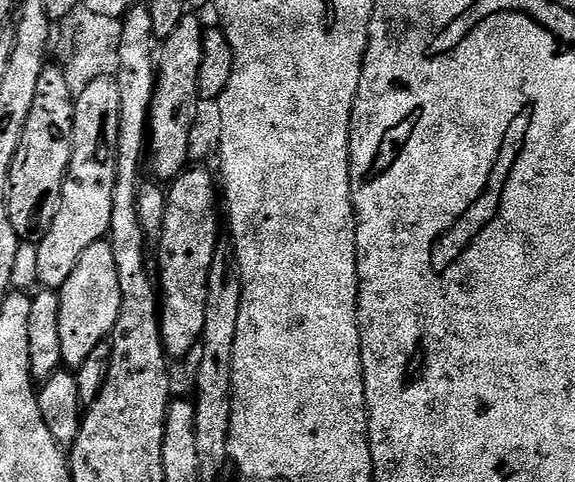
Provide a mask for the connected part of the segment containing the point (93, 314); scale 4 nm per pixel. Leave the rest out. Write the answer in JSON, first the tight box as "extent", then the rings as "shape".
{"extent":[58,241,122,369],"shape":[[[101,241],[90,245],[82,257],[78,257],[78,265],[74,265],[74,273],[70,273],[70,281],[60,288],[60,320],[58,321],[58,337],[62,337],[63,366],[77,369],[96,351],[100,342],[111,336],[114,325],[118,321],[118,313],[122,305],[122,289],[118,285],[118,269],[114,265],[112,244]]]}

